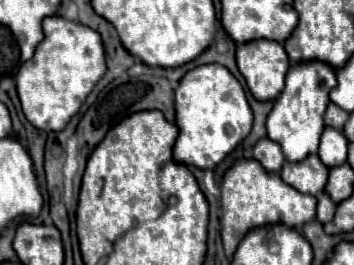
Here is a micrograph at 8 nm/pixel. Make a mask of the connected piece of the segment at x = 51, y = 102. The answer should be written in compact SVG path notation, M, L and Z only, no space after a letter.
M47 17L43 21L43 33L45 39L37 45L33 59L25 61L17 73L17 93L21 109L33 127L61 131L103 77L105 53L97 31L63 17Z

